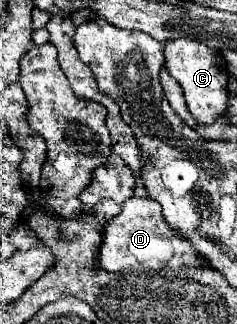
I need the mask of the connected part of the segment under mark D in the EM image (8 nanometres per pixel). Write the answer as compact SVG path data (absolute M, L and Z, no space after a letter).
M128 198L128 202L124 202L122 212L106 222L104 240L98 248L96 262L102 270L108 272L120 272L120 270L144 272L144 270L160 270L166 266L194 268L206 264L206 260L190 246L188 240L180 238L174 230L170 230L160 212L160 204L150 198L146 200Z

